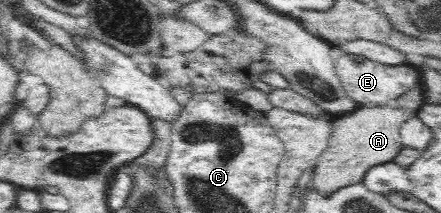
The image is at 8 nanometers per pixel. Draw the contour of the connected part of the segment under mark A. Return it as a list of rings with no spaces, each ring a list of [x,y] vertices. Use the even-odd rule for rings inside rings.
[[[387,104],[357,106],[346,115],[334,118],[328,146],[308,174],[310,184],[319,192],[329,194],[337,188],[363,180],[370,168],[391,162],[404,148],[401,125],[416,116],[414,111]]]

